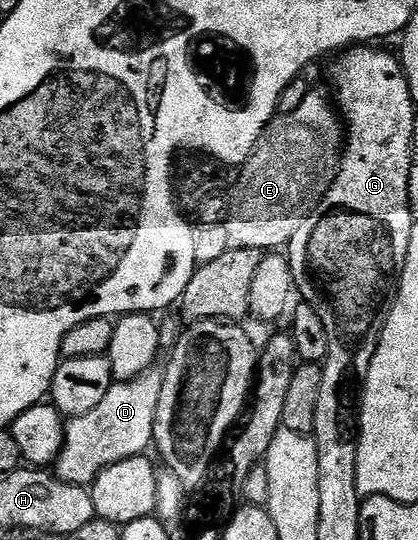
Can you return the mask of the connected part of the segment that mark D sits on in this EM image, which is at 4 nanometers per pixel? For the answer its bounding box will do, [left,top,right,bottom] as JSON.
[54,368,164,487]

